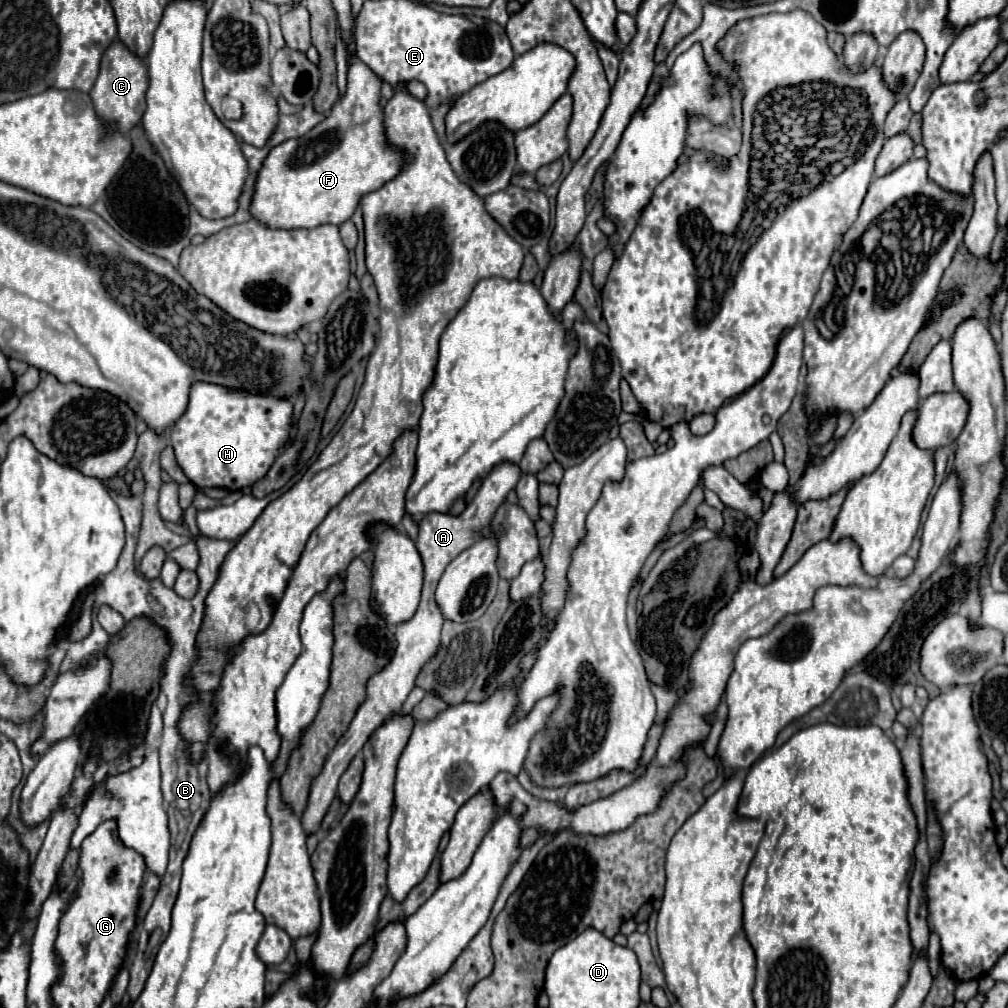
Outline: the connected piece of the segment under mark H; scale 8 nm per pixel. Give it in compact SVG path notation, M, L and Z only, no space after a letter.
M195 382L187 412L171 428L169 438L179 466L197 488L217 486L233 492L253 486L267 474L289 440L291 414L291 400L247 396L247 392Z

